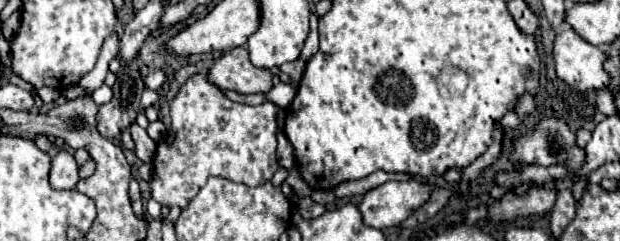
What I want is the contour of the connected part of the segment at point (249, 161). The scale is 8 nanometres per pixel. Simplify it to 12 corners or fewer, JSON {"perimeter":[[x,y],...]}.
{"perimeter":[[193,74],[171,100],[151,196],[185,208],[221,176],[275,174],[277,106]]}

